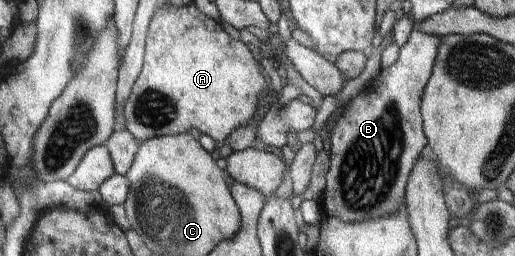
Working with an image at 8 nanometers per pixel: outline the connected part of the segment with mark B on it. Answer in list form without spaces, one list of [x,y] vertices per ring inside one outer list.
[[[412,29],[406,43],[399,47],[399,54],[396,58],[396,62],[394,62],[392,66],[388,66],[388,68],[380,69],[377,77],[367,81],[356,98],[348,101],[344,105],[343,113],[337,118],[332,130],[330,130],[330,160],[328,170],[325,174],[326,188],[324,188],[324,192],[322,192],[320,199],[317,201],[323,216],[335,217],[337,220],[343,221],[346,224],[352,224],[352,222],[364,222],[364,220],[378,218],[378,216],[386,216],[386,214],[390,214],[390,212],[396,212],[396,208],[400,208],[400,204],[405,200],[403,195],[405,192],[406,180],[408,180],[408,174],[410,174],[410,170],[412,170],[412,166],[417,158],[426,152],[427,142],[422,130],[419,102],[423,94],[423,89],[430,77],[432,66],[434,65],[438,42],[440,42],[440,37],[430,36],[430,34],[424,34],[424,32],[420,32],[420,30]]]

